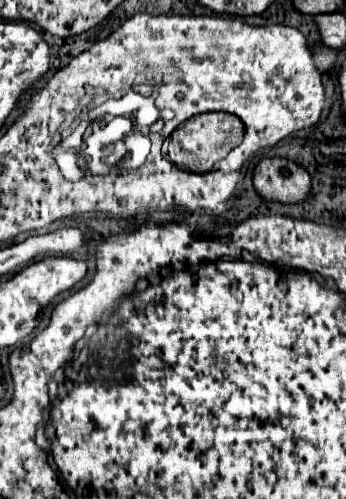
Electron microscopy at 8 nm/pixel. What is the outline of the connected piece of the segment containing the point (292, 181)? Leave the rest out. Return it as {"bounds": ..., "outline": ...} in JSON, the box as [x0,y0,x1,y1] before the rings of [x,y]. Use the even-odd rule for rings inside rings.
{"bounds":[253,159,311,203],"outline":[[[261,159],[253,171],[253,187],[267,201],[299,203],[309,195],[311,177],[289,159]]]}

